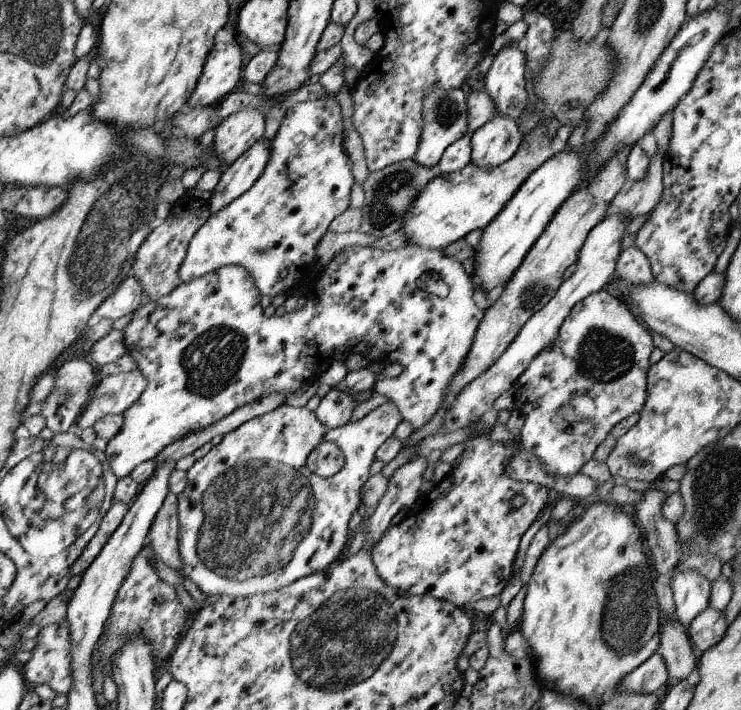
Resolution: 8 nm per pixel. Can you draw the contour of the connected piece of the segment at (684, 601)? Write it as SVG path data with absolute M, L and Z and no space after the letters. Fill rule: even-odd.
M679 568L671 580L675 617L687 630L690 623L709 607L711 583L704 576L704 570Z

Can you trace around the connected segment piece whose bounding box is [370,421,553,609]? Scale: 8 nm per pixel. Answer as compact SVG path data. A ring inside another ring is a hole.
M480 421L470 428L481 432L466 442L459 464L452 467L450 473L431 490L422 494L414 506L407 510L400 523L390 525L373 544L370 552L382 580L397 592L406 595L430 595L451 602L461 609L470 602L496 596L506 588L513 576L520 538L553 497L549 488L544 485L523 483L512 476L506 476L505 466L513 454L519 451L519 446L513 446L513 450L510 450L502 441L492 442L489 440L490 428ZM518 494L522 494L526 501L516 508L512 505L512 500Z

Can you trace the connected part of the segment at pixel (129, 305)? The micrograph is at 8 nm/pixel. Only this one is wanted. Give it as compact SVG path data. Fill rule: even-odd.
M136 276L126 277L114 294L108 296L95 310L95 313L100 318L108 318L115 322L126 314L134 313L141 306L143 295L143 286Z

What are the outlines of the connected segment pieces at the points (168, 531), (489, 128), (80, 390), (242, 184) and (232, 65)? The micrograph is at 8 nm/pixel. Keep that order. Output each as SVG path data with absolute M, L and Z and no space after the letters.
M169 492L162 503L162 506L159 508L159 511L156 513L154 522L152 522L152 526L150 527L147 537L151 540L148 545L152 548L156 556L158 556L164 564L180 572L183 564L178 552L178 533L180 525L177 515L177 504L177 495Z
M496 114L471 134L470 164L480 168L504 164L520 148L523 137L515 120Z
M88 352L81 355L80 358L74 358L74 360L68 360L62 366L58 366L54 370L57 380L54 383L54 388L48 395L48 398L42 403L43 410L41 414L46 418L46 426L58 434L61 432L66 432L72 424L77 422L76 418L80 416L82 409L88 404L88 399L90 398L91 391L94 388L94 368L92 364L87 362L89 359Z
M260 140L226 168L208 200L212 213L217 213L242 196L260 178L270 156L270 147L271 141L268 145Z
M216 43L206 58L203 76L184 111L222 102L240 84L242 74L242 50L234 43Z

